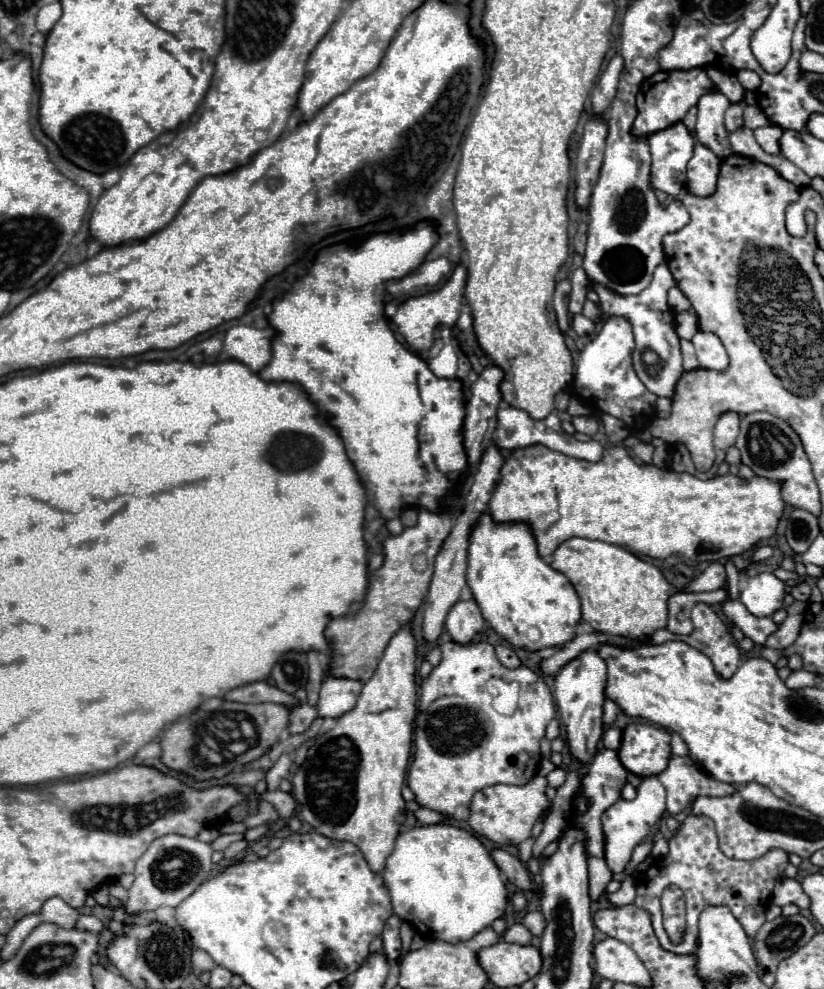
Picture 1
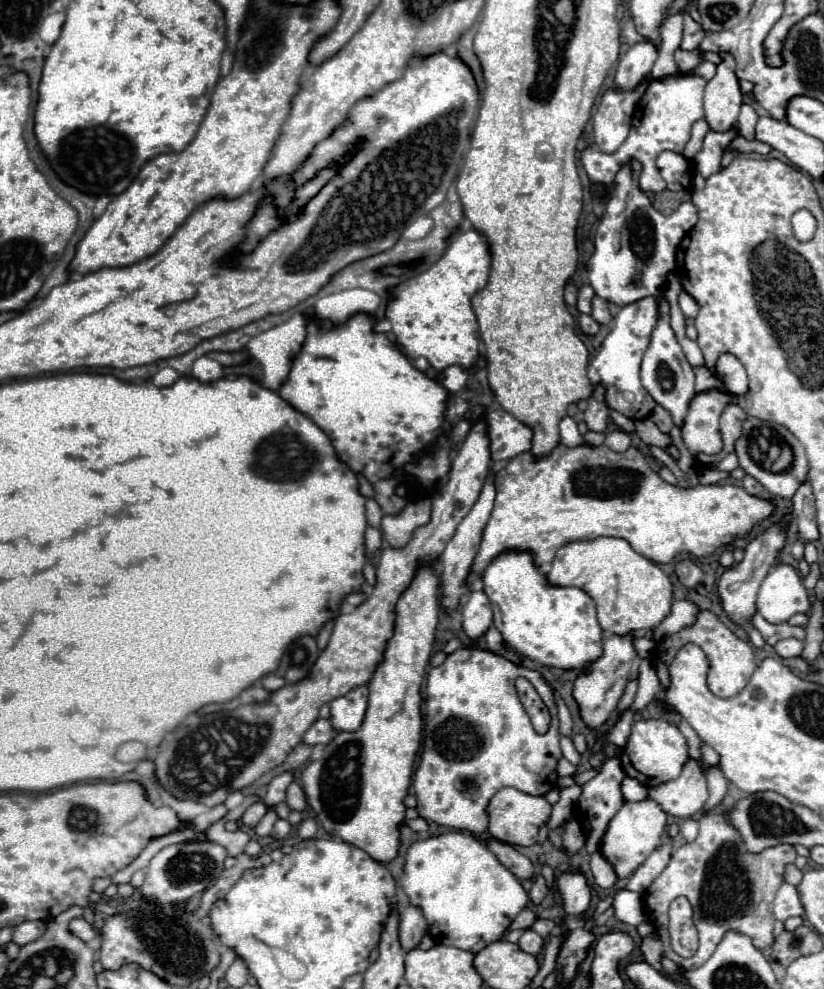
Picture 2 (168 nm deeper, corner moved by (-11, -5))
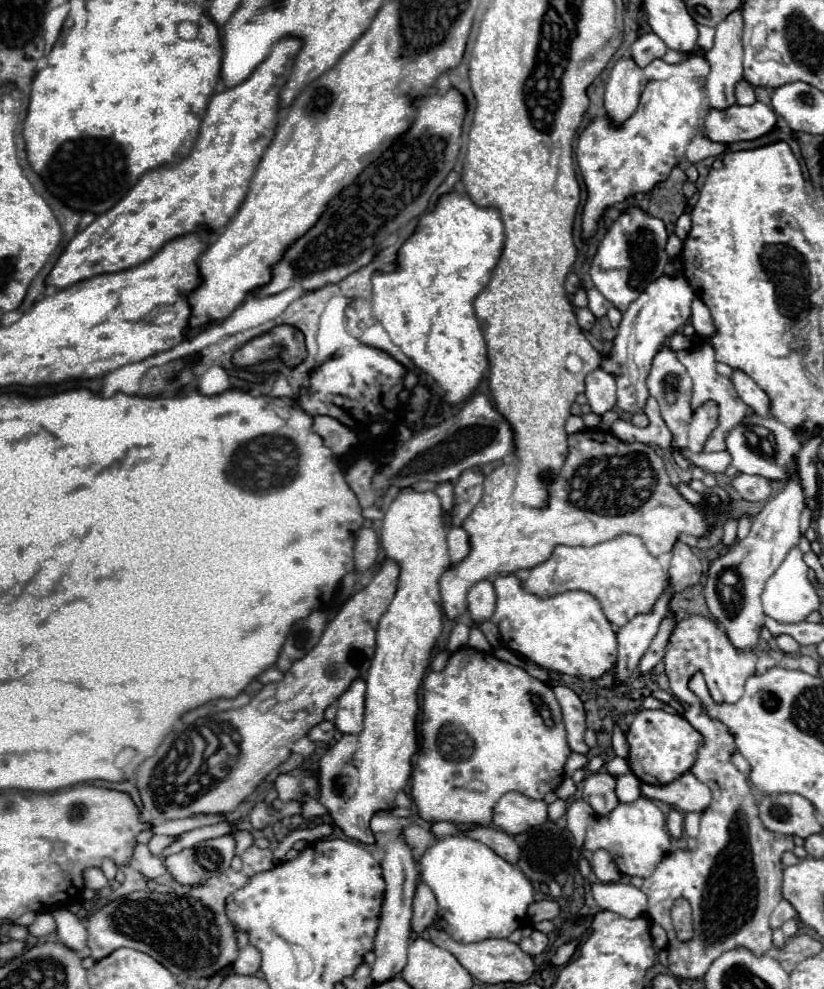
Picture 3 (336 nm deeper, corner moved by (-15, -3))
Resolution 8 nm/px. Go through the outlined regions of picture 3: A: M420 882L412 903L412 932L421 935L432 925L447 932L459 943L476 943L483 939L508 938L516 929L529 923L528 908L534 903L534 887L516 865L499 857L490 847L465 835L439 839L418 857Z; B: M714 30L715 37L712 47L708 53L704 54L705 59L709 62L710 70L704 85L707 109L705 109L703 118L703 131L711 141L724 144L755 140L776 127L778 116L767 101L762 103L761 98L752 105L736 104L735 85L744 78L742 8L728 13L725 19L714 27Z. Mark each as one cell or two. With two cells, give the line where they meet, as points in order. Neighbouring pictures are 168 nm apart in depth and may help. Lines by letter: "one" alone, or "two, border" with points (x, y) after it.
A: two, border (420, 881), (422, 880), (434, 894), (437, 903), (435, 924)
B: two, border (735, 104), (732, 103), (726, 107), (707, 107)

